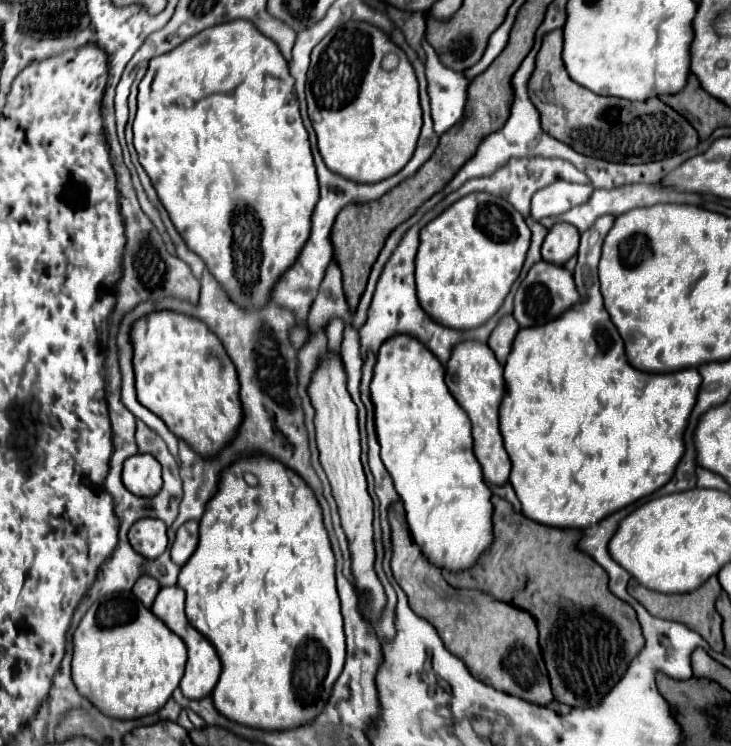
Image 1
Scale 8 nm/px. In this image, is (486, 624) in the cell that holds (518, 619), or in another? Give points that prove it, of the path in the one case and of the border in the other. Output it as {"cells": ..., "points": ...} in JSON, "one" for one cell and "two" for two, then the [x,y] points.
{"cells":"one","points":[[502,622]]}

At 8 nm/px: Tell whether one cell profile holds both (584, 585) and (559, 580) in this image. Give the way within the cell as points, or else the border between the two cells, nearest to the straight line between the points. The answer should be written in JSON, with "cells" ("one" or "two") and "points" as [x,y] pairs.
{"cells":"one","points":[[572,583]]}

